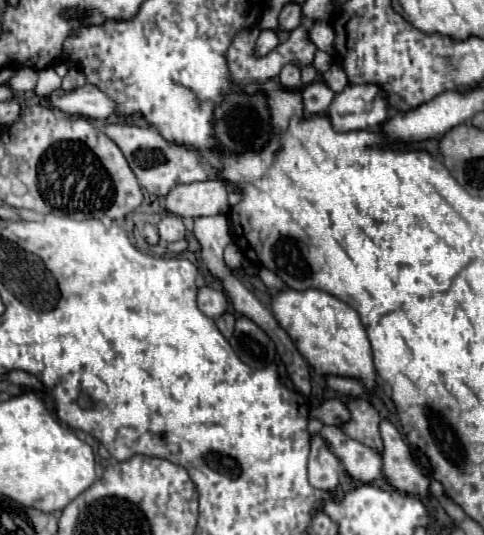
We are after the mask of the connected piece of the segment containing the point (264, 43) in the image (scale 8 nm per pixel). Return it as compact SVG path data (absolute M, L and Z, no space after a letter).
M260 30L258 42L256 42L258 54L268 54L268 52L274 50L278 44L280 44L280 40L278 40L278 36L276 36L274 30Z

